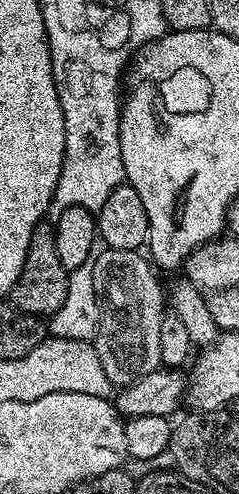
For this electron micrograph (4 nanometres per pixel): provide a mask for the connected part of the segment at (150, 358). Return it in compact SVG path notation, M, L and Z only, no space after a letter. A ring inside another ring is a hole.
M100 249L93 258L93 288L99 297L99 331L93 345L109 376L112 387L122 388L149 376L149 372L160 369L161 324L165 313L165 286L159 283L156 267L139 250Z

